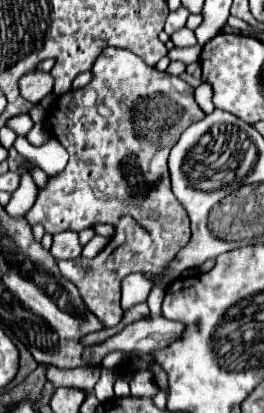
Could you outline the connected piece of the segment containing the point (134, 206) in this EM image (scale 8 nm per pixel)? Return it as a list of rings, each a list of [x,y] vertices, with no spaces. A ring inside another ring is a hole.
[[[107,47],[95,59],[91,73],[91,89],[97,91],[93,107],[85,107],[81,101],[83,91],[73,89],[55,97],[51,117],[47,113],[51,133],[59,143],[67,143],[69,163],[63,173],[51,177],[47,187],[39,191],[35,205],[25,217],[31,225],[41,223],[51,235],[59,231],[83,231],[97,221],[113,225],[115,233],[107,249],[95,259],[59,261],[59,269],[79,287],[83,301],[99,321],[115,327],[123,319],[119,303],[121,279],[133,271],[167,271],[177,251],[191,237],[187,211],[175,199],[171,187],[159,187],[159,143],[177,143],[181,131],[201,119],[203,113],[193,99],[193,89],[185,81],[159,73],[127,49]],[[99,103],[111,109],[109,117],[99,115]],[[175,107],[179,107],[181,117],[175,113]],[[163,119],[173,119],[173,123],[163,129]],[[115,257],[119,257],[119,271],[115,269]]]

